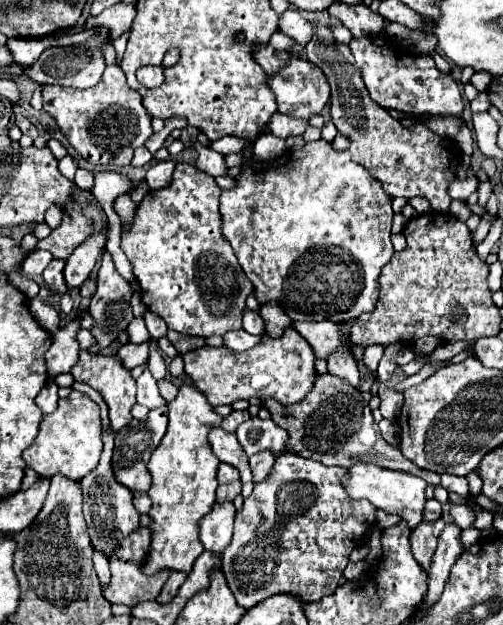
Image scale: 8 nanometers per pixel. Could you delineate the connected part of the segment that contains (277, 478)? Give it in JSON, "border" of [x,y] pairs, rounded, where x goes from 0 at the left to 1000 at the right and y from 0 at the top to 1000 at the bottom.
{"border":[[[561,725],[537,760],[505,786],[465,830],[457,875],[441,882],[441,917],[477,971],[497,974],[541,952],[584,952],[600,965],[636,962],[672,939],[692,888],[728,869],[748,811],[704,802],[680,779],[688,750],[648,747],[584,725]]]}

